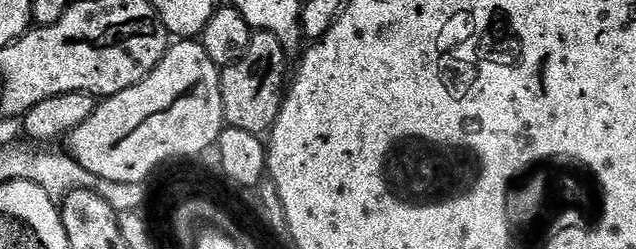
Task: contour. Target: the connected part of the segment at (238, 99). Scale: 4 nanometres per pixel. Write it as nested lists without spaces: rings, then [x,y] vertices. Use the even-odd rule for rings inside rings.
[[[261,30],[253,33],[250,46],[237,62],[221,69],[222,108],[225,123],[231,129],[261,136],[271,131],[280,106],[284,103],[286,79],[290,74],[288,58],[289,51],[284,50],[282,44],[278,44],[278,36],[274,36],[268,30]]]

